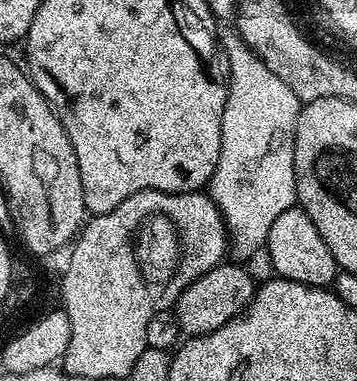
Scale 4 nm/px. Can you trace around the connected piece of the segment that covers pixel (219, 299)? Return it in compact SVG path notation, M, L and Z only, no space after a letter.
M224 261L215 265L205 275L194 280L178 297L173 306L180 330L190 338L203 337L219 330L225 323L246 310L248 303L255 296L256 281L233 261Z

